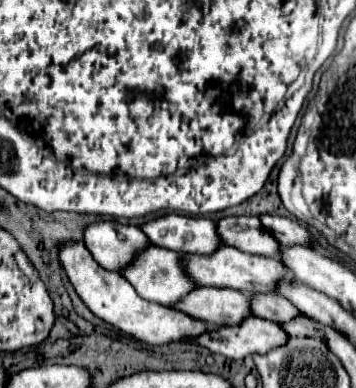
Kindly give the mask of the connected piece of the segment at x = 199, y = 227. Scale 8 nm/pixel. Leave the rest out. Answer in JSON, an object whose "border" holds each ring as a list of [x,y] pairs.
{"border":[[[173,213],[149,221],[141,229],[151,239],[151,243],[177,253],[211,255],[211,251],[217,251],[219,247],[217,225],[203,217],[185,217]]]}

